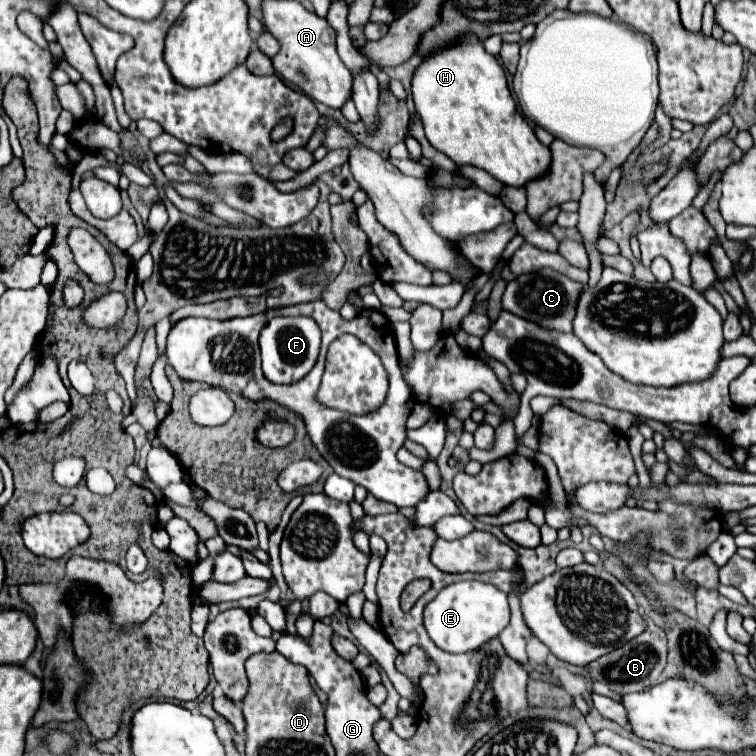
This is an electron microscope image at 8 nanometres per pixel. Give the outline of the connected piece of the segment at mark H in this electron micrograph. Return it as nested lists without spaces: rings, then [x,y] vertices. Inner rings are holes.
[[[479,40],[455,44],[455,48],[423,60],[413,72],[411,90],[427,140],[455,164],[483,168],[509,186],[523,186],[549,168],[549,148],[537,140],[533,128],[517,110],[503,66]]]

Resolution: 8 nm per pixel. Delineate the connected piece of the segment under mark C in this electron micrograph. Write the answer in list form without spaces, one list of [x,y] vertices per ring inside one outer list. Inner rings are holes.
[[[549,268],[533,274],[523,274],[507,284],[507,290],[503,294],[503,310],[551,330],[571,332],[571,320],[575,316],[575,304],[581,288],[583,286],[579,282],[573,282],[567,276]]]

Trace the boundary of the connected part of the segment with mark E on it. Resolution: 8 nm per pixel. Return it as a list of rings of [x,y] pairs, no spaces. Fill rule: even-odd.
[[[467,580],[445,586],[435,600],[425,606],[423,624],[429,638],[447,652],[469,652],[479,648],[483,642],[499,636],[499,632],[509,624],[511,612],[507,594],[491,584]]]

